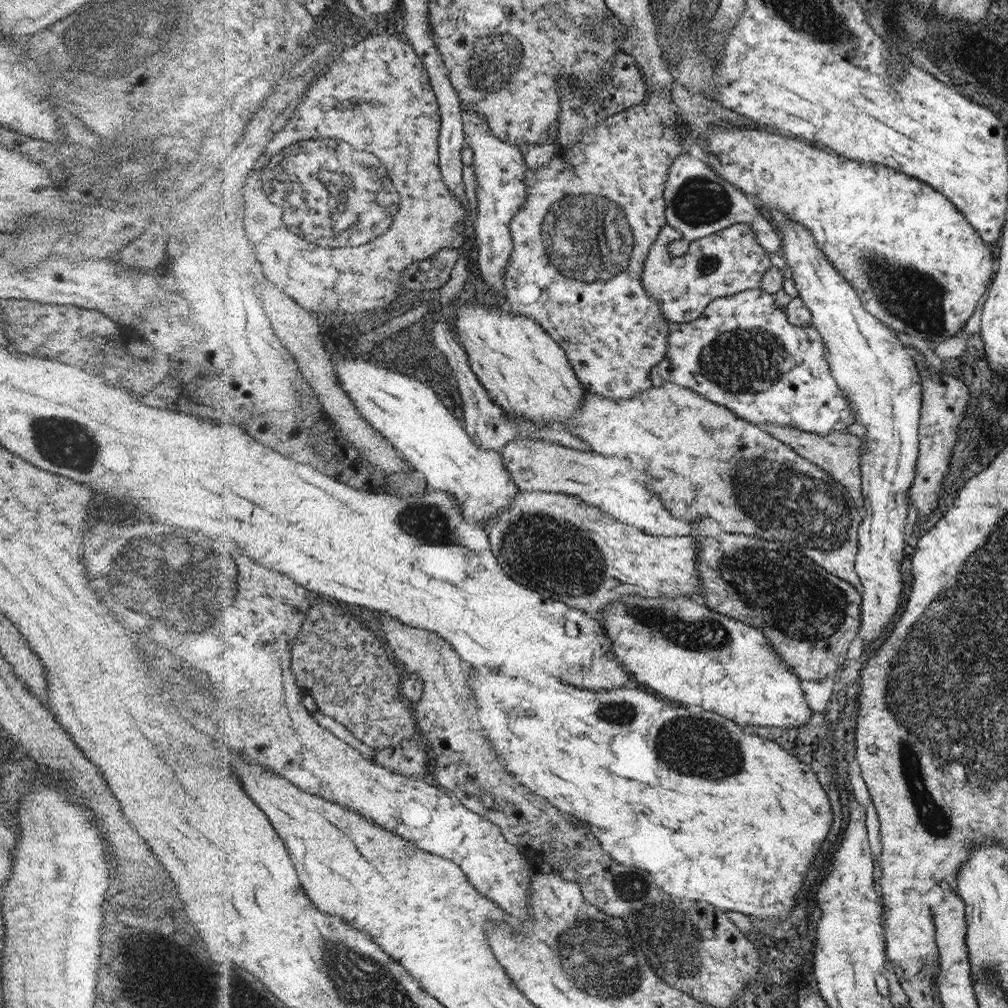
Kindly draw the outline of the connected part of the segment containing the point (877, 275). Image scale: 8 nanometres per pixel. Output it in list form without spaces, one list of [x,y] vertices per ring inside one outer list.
[[[682,121],[680,130],[689,137],[708,138],[710,144],[706,152],[710,152],[708,164],[714,172],[719,174],[719,177],[726,179],[728,183],[734,185],[742,192],[748,194],[757,204],[758,207],[768,208],[768,212],[779,217],[780,214],[786,219],[792,219],[801,225],[804,225],[815,238],[824,254],[836,266],[837,271],[859,292],[862,304],[866,310],[876,317],[880,322],[884,323],[894,331],[904,332],[919,338],[929,339],[935,342],[944,342],[948,338],[954,338],[963,328],[966,322],[972,318],[978,300],[982,298],[982,294],[986,292],[986,280],[990,282],[990,276],[994,274],[992,266],[992,252],[988,250],[988,246],[980,240],[981,236],[976,234],[976,229],[971,225],[971,222],[960,212],[955,206],[955,203],[948,199],[945,195],[940,194],[931,187],[928,183],[922,182],[918,178],[912,178],[907,174],[902,174],[897,170],[892,170],[881,164],[867,164],[867,162],[858,162],[846,158],[840,154],[828,150],[824,146],[816,145],[814,141],[806,141],[788,134],[776,133],[772,134],[767,130],[759,129],[733,129],[730,124],[711,124],[708,121],[707,126],[704,126],[702,131],[698,130],[693,122]]]

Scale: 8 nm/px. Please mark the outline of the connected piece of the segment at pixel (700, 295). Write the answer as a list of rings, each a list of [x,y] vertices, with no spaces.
[[[746,223],[692,240],[685,254],[674,256],[668,251],[668,244],[681,238],[683,234],[679,230],[664,226],[651,246],[642,274],[644,290],[659,304],[663,317],[673,323],[696,320],[714,299],[760,288],[764,273],[771,268],[768,254],[756,242],[754,230]]]

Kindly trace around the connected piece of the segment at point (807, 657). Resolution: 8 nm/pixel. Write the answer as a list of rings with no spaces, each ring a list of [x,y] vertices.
[[[699,518],[695,522],[689,523],[692,536],[695,538],[697,545],[697,569],[701,578],[700,601],[706,604],[710,609],[718,614],[728,615],[730,618],[739,619],[740,622],[747,623],[750,626],[760,629],[768,638],[769,645],[777,650],[784,664],[788,665],[793,673],[796,673],[801,679],[818,682],[829,676],[838,668],[838,662],[846,660],[846,652],[849,652],[848,646],[854,642],[856,630],[860,626],[860,594],[856,588],[848,584],[844,579],[832,574],[825,568],[820,568],[811,558],[802,556],[800,551],[786,548],[778,542],[772,542],[758,536],[748,536],[746,534],[732,534],[722,529],[722,525],[710,518]]]

